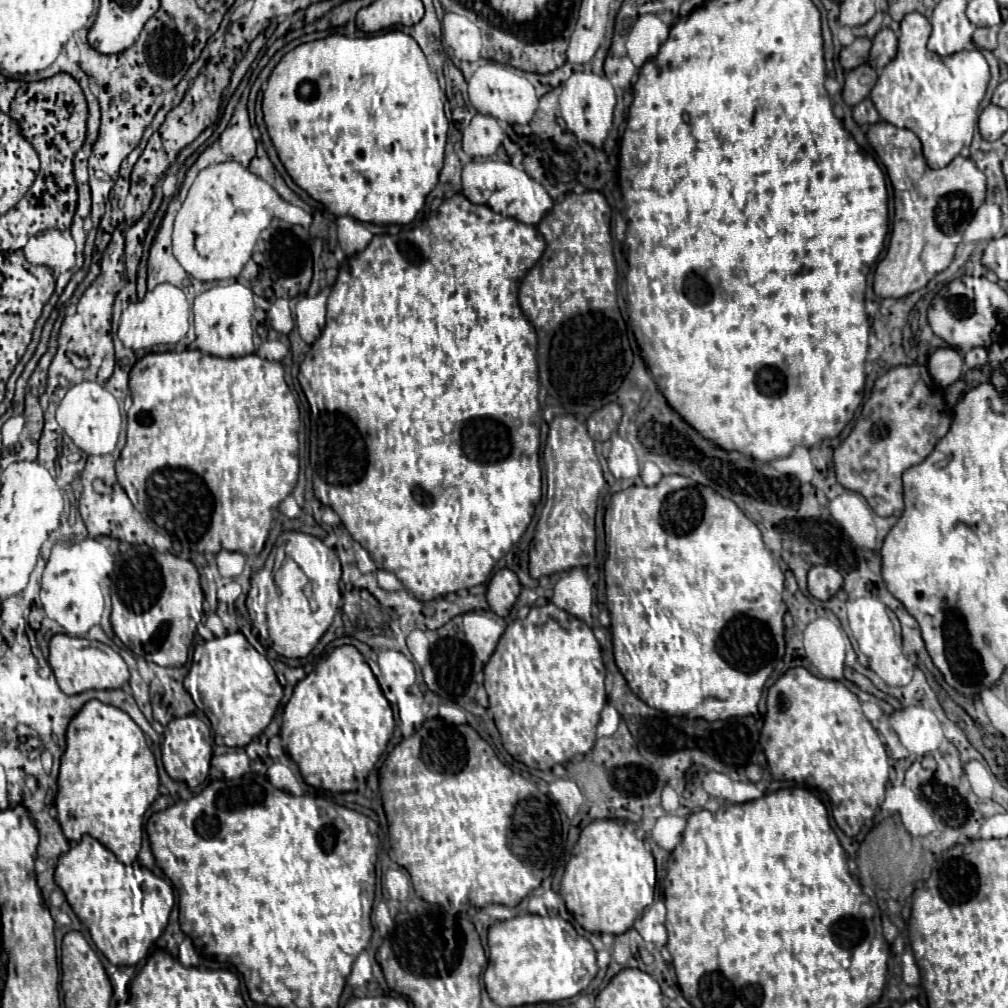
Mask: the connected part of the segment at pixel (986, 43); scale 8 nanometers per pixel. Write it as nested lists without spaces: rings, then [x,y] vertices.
[[[997,26],[995,28],[977,28],[975,34],[973,34],[973,42],[979,46],[979,48],[985,48],[985,50],[993,50],[997,46]]]

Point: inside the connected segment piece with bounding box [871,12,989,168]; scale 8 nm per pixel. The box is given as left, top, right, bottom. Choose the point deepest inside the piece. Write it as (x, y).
(938, 98)

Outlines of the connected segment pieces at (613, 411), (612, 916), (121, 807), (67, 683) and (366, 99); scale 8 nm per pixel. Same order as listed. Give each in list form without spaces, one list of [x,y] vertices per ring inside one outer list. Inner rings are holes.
[[[615,402],[603,406],[601,410],[595,410],[587,420],[589,436],[595,438],[597,442],[609,440],[611,432],[619,426],[619,420],[621,420],[621,408]]]
[[[593,820],[581,830],[581,836],[573,848],[573,856],[565,866],[561,880],[561,898],[567,904],[567,910],[573,914],[575,922],[581,924],[587,932],[613,934],[619,936],[627,932],[635,918],[643,912],[645,906],[653,904],[655,888],[655,858],[643,840],[637,840],[629,826],[619,826],[613,820]]]
[[[89,700],[69,722],[67,748],[61,756],[57,782],[57,820],[67,840],[74,841],[75,846],[81,836],[95,836],[123,866],[129,866],[125,869],[125,884],[131,890],[133,869],[137,872],[137,866],[141,866],[137,857],[143,836],[143,814],[159,794],[155,756],[141,728],[119,708]]]
[[[55,634],[49,642],[49,664],[57,678],[57,686],[65,694],[79,694],[85,690],[111,690],[121,688],[129,680],[125,660],[107,644],[91,642],[87,638]]]
[[[399,30],[365,36],[365,38],[347,38],[347,36],[327,36],[323,40],[299,44],[291,52],[287,52],[281,62],[275,66],[273,74],[269,76],[267,90],[263,92],[263,114],[265,124],[269,130],[269,136],[277,148],[277,154],[281,162],[285,164],[289,176],[295,180],[297,186],[301,186],[311,198],[325,204],[329,212],[335,216],[351,216],[359,222],[373,222],[373,224],[409,224],[417,216],[417,212],[425,206],[427,194],[433,190],[433,186],[439,180],[439,172],[443,168],[443,150],[445,150],[445,138],[447,138],[447,118],[443,112],[443,92],[439,88],[439,82],[435,72],[429,68],[427,58],[423,56],[419,44]]]

